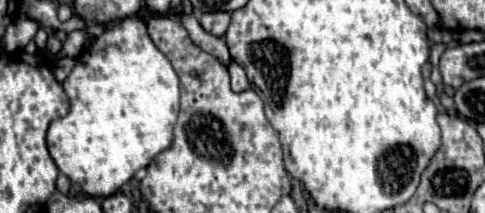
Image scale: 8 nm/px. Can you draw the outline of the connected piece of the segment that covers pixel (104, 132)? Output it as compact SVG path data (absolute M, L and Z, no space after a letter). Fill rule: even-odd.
M127 17L121 23L107 27L107 31L83 51L81 59L63 81L63 89L71 107L65 117L51 121L47 147L59 171L91 197L109 197L119 191L137 169L147 167L151 157L167 149L173 141L173 125L179 113L179 77L171 61L151 41L147 25L141 19Z

